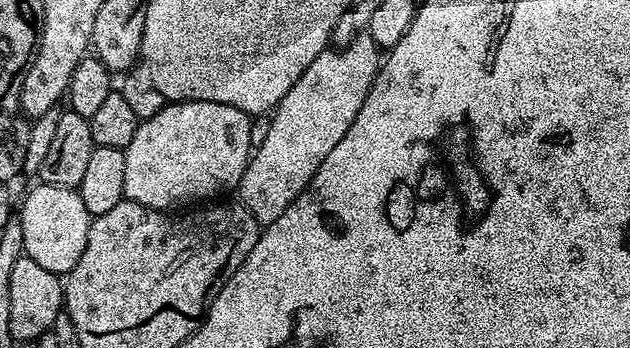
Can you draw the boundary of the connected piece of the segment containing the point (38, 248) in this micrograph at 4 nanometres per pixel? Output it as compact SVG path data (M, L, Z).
M34 183L35 186L19 204L19 219L23 230L24 255L30 256L39 266L58 274L68 274L75 262L83 258L83 250L87 246L89 221L91 219L87 206L83 206L83 198L76 188L51 186Z

